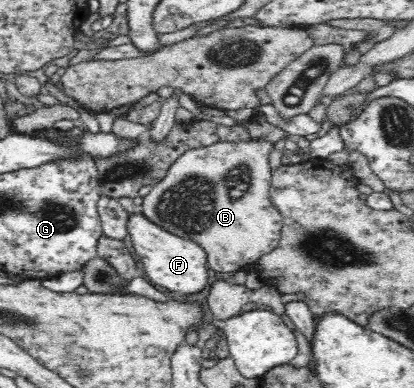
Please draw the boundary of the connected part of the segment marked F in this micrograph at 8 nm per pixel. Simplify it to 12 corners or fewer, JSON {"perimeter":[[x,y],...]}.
{"perimeter":[[131,213],[149,279],[183,296],[209,287],[205,250]]}

